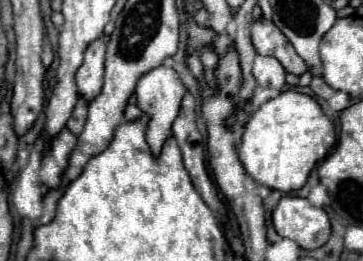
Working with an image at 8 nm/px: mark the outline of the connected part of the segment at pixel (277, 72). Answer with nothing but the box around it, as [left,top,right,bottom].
[254,54,286,88]

